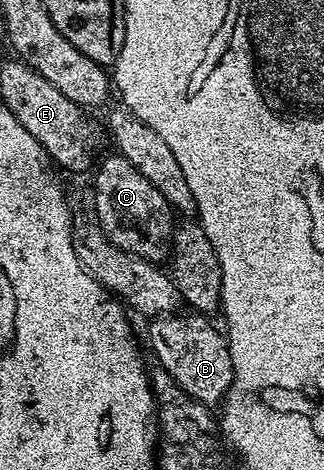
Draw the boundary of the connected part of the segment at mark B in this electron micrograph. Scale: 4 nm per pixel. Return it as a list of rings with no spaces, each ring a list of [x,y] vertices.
[[[173,313],[151,320],[148,339],[152,342],[155,362],[164,367],[174,377],[180,388],[197,403],[219,404],[234,386],[232,382],[232,362],[228,352],[228,341],[223,330],[211,323],[207,314]]]

